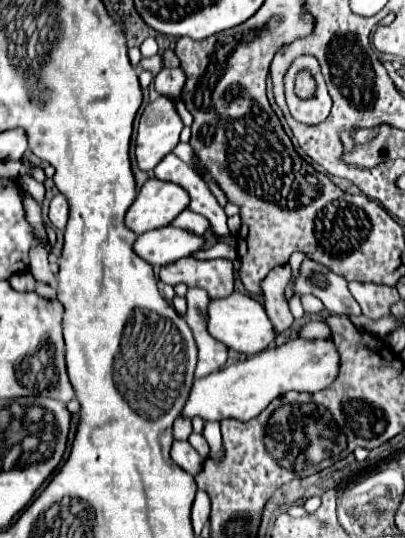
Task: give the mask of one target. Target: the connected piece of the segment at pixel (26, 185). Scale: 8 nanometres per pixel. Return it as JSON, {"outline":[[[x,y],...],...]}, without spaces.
{"outline":[[[21,176],[21,178],[17,178],[17,184],[19,184],[23,190],[27,190],[31,196],[35,196],[37,202],[43,202],[45,188],[43,188],[43,184],[39,184],[35,178],[31,178],[31,176]]]}

